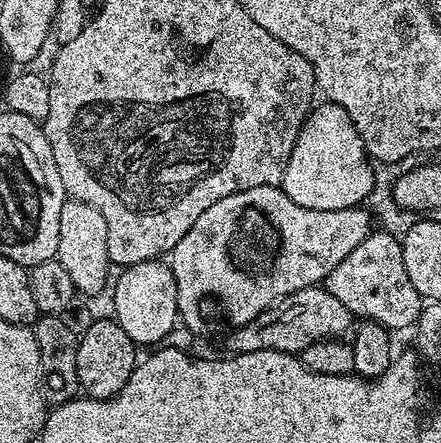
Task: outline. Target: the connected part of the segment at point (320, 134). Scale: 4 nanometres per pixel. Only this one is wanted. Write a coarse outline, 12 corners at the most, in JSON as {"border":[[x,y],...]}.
{"border":[[342,106],[304,120],[284,192],[310,210],[363,205],[374,179]]}

